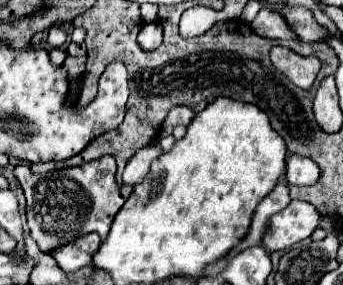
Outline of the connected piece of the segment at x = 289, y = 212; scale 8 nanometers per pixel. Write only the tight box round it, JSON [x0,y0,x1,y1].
[263,201,321,253]

